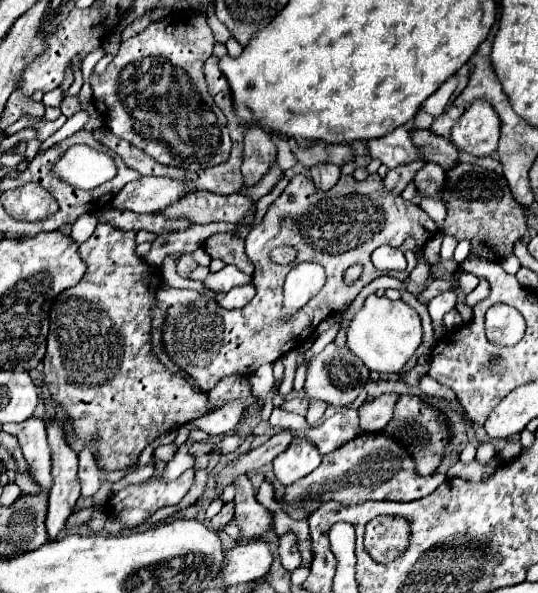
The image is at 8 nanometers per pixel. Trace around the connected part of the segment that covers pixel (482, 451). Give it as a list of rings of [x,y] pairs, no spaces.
[[[482,442],[476,451],[476,460],[482,463],[490,462],[496,455],[494,446],[491,442]]]

